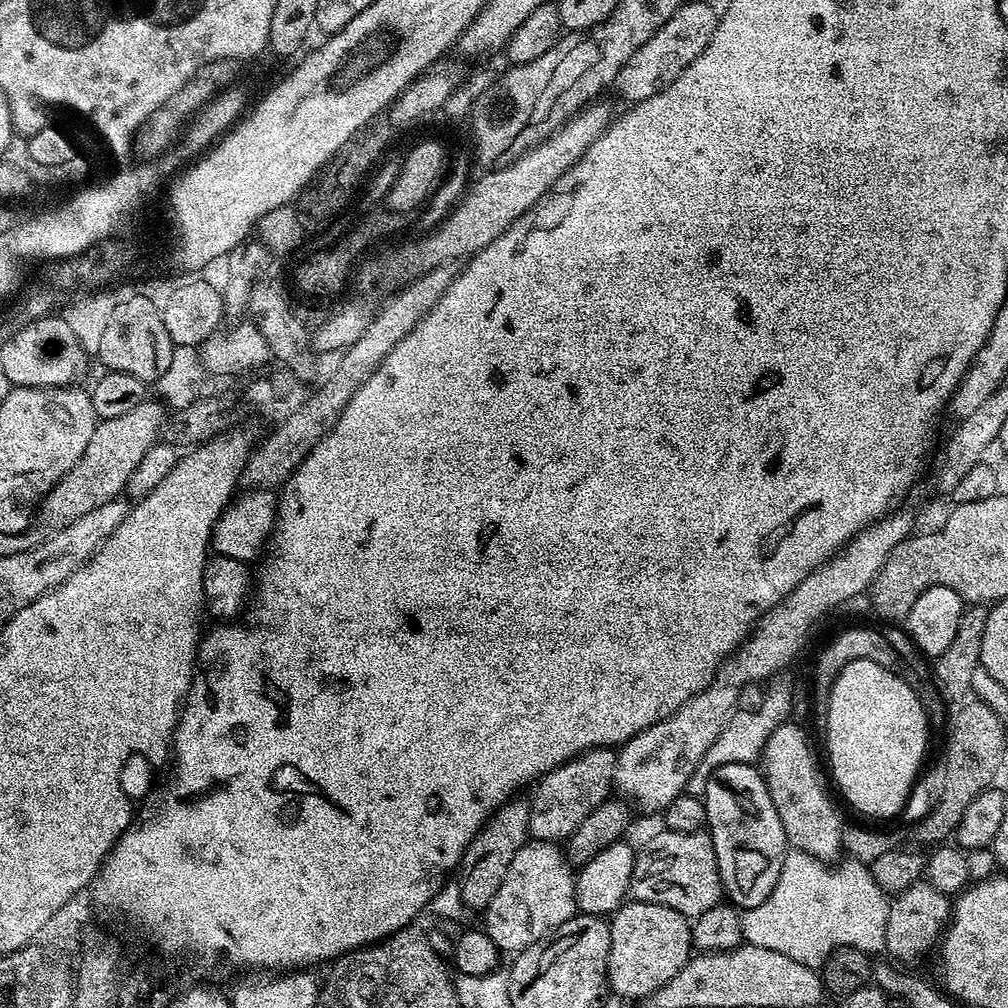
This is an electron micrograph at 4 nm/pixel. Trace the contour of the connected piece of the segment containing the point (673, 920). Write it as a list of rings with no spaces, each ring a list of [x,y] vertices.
[[[632,900],[610,917],[608,986],[624,1000],[643,1001],[654,990],[666,986],[693,955],[692,924],[689,917],[670,910],[670,906]]]

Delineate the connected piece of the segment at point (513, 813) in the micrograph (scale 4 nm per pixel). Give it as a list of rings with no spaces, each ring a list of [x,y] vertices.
[[[513,798],[508,803],[497,808],[488,823],[480,829],[479,834],[472,840],[472,845],[464,851],[462,861],[462,873],[464,877],[458,880],[461,898],[469,909],[479,908],[484,910],[498,893],[498,888],[502,885],[502,880],[506,878],[510,862],[514,856],[530,840],[528,827],[532,817],[529,805],[524,804],[519,798]]]

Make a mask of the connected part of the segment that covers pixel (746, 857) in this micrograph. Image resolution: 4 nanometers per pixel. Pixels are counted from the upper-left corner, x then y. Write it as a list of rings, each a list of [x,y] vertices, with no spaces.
[[[751,763],[722,765],[712,772],[702,799],[708,819],[706,831],[714,842],[724,896],[740,910],[766,902],[778,882],[778,874],[782,874],[782,862],[790,845],[761,769]]]

